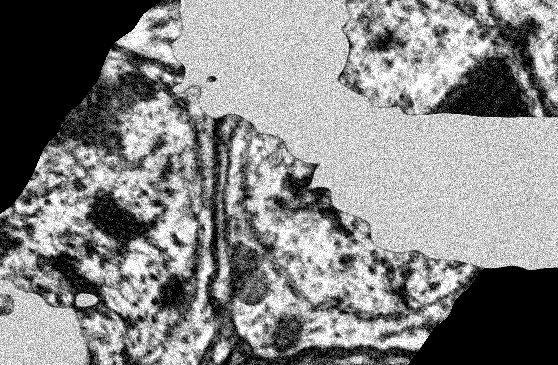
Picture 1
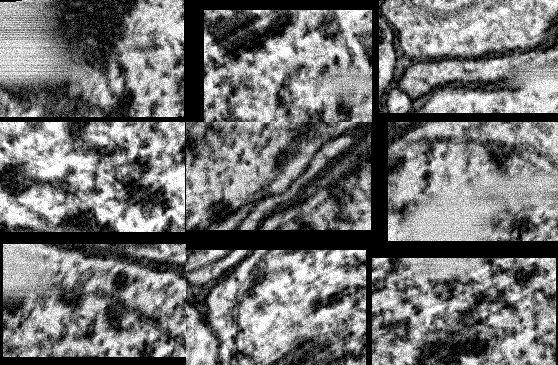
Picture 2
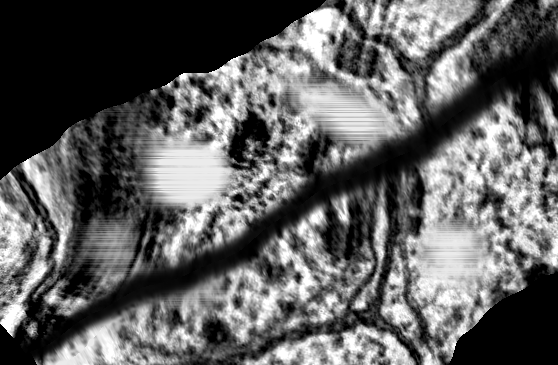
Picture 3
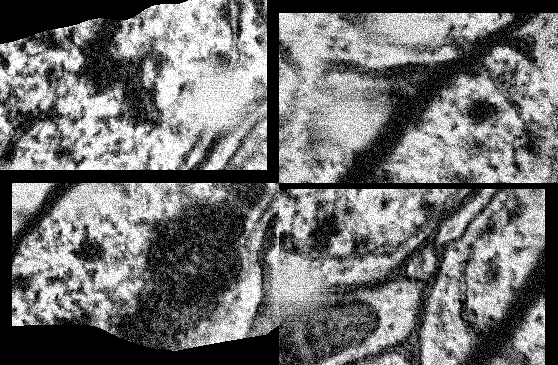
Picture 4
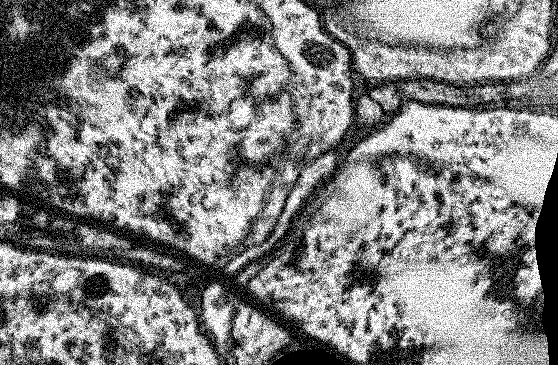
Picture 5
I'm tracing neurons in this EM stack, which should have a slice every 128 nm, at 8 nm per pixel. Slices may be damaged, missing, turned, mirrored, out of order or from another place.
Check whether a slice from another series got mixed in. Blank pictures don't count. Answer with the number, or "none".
none

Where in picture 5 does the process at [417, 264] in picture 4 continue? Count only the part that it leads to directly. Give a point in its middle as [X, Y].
[370, 110]

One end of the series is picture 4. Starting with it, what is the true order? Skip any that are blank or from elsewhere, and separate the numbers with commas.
4, 3, 2, 5, 1

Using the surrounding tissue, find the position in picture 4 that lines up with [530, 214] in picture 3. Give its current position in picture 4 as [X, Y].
[93, 92]

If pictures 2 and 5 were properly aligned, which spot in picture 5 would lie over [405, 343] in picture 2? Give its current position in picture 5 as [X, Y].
[382, 362]

